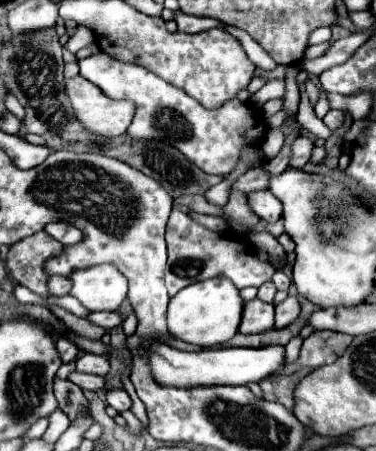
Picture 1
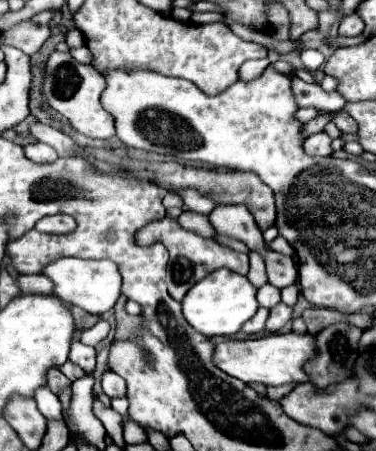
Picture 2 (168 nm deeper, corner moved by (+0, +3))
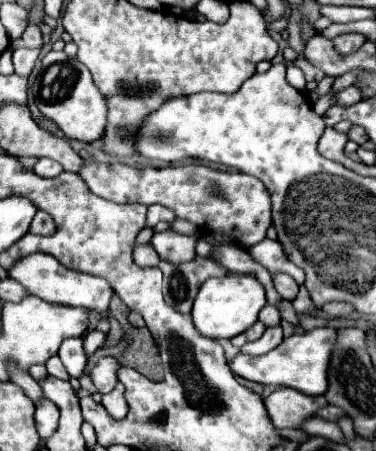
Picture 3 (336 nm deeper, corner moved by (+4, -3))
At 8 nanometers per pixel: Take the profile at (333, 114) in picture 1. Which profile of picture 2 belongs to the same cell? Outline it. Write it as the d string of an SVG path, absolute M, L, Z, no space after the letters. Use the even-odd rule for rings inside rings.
M344 111L336 113L334 123L342 133L356 133L356 121L352 117L348 117L348 113L344 113Z

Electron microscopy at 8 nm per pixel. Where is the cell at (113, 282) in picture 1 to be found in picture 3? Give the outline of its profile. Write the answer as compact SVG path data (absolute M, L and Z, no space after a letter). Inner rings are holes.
M34 253L24 259L20 259L10 271L10 277L14 277L18 283L22 283L32 295L54 303L54 305L66 305L66 307L84 307L88 311L96 311L102 317L108 315L108 305L114 295L112 287L108 285L106 279L90 273L82 273L76 269L64 267L56 257L46 255L46 253Z

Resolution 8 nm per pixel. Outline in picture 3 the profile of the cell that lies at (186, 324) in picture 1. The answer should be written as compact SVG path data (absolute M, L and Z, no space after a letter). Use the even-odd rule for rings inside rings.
M226 275L222 279L208 279L194 301L192 307L192 321L200 335L208 339L232 339L252 327L258 319L260 307L266 305L264 287L252 275Z

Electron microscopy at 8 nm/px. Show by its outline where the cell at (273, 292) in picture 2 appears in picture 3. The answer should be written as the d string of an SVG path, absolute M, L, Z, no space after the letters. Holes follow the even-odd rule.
M266 305L266 307L260 311L260 321L262 321L264 325L268 325L268 327L280 323L280 313L278 313L278 309L272 307L272 305Z

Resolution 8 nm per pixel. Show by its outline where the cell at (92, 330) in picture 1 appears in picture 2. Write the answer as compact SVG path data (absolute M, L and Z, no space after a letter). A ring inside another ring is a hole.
M100 319L94 327L90 327L90 329L86 329L86 331L82 331L80 333L80 341L84 343L84 345L98 345L106 335L108 335L108 331L110 331L110 325L108 325L108 321L104 321L104 319Z

